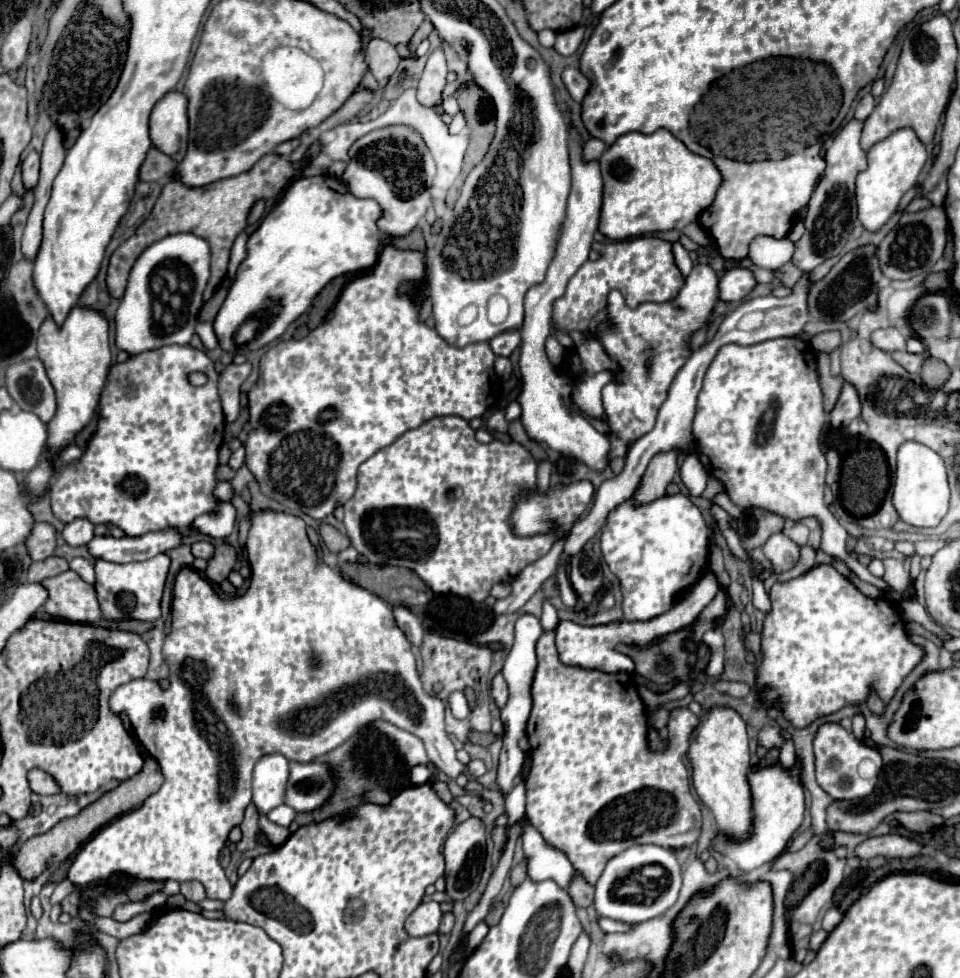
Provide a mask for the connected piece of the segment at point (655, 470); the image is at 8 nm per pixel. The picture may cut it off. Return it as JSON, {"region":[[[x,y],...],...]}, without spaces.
{"region":[[[669,450],[669,452],[659,452],[653,456],[653,460],[649,462],[641,486],[635,492],[635,500],[639,500],[639,504],[647,504],[647,500],[657,500],[659,496],[665,494],[667,484],[673,480],[675,472],[677,472],[677,458],[679,458],[681,450]]]}

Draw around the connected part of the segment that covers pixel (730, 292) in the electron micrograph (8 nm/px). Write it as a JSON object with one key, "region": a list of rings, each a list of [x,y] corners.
{"region":[[[733,268],[721,274],[719,280],[719,298],[723,302],[737,302],[743,300],[753,288],[757,286],[757,280],[749,268]]]}

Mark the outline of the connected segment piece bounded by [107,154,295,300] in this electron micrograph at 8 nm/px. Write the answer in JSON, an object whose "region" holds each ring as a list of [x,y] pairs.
{"region":[[[267,154],[249,172],[243,172],[239,176],[213,182],[211,186],[187,188],[187,186],[179,184],[177,178],[171,178],[167,182],[167,186],[163,188],[151,216],[135,230],[135,234],[127,242],[123,242],[113,252],[111,262],[109,262],[109,272],[107,272],[109,294],[113,298],[117,298],[117,300],[123,296],[125,286],[127,286],[127,276],[129,276],[137,256],[147,246],[151,246],[153,242],[157,242],[157,240],[161,240],[165,236],[171,236],[171,234],[191,232],[191,234],[207,240],[207,244],[211,248],[211,280],[209,280],[209,286],[207,286],[207,292],[205,292],[205,300],[209,300],[209,296],[215,292],[215,288],[219,286],[219,282],[227,274],[229,250],[231,250],[235,238],[245,230],[247,214],[249,214],[251,206],[257,200],[267,200],[267,198],[277,196],[291,182],[293,176],[295,176],[295,168],[287,158]]]}

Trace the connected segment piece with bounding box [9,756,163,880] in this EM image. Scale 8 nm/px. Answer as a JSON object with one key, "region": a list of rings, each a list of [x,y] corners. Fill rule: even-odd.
{"region":[[[149,756],[145,758],[145,766],[139,774],[135,774],[131,780],[125,780],[121,782],[115,790],[107,792],[105,796],[101,796],[95,804],[87,806],[85,810],[81,810],[77,816],[73,818],[65,818],[61,820],[57,826],[53,826],[49,832],[45,834],[39,834],[39,836],[33,836],[29,838],[17,854],[9,854],[9,862],[17,868],[19,876],[23,880],[35,880],[47,866],[49,866],[49,860],[53,860],[53,864],[59,864],[63,860],[67,860],[83,842],[87,842],[101,826],[105,826],[107,822],[111,822],[113,818],[133,810],[133,808],[139,808],[139,804],[143,804],[143,800],[151,794],[155,794],[163,784],[163,774],[159,772],[159,764]]]}

